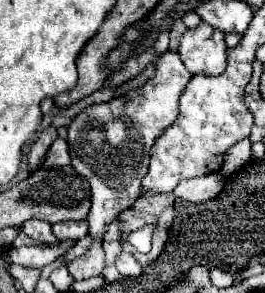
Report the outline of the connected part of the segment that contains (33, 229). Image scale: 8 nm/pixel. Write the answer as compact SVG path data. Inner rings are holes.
M30 219L26 223L22 223L22 233L26 233L28 237L32 237L38 243L56 243L56 237L52 233L50 223L46 221L38 221L38 219Z

